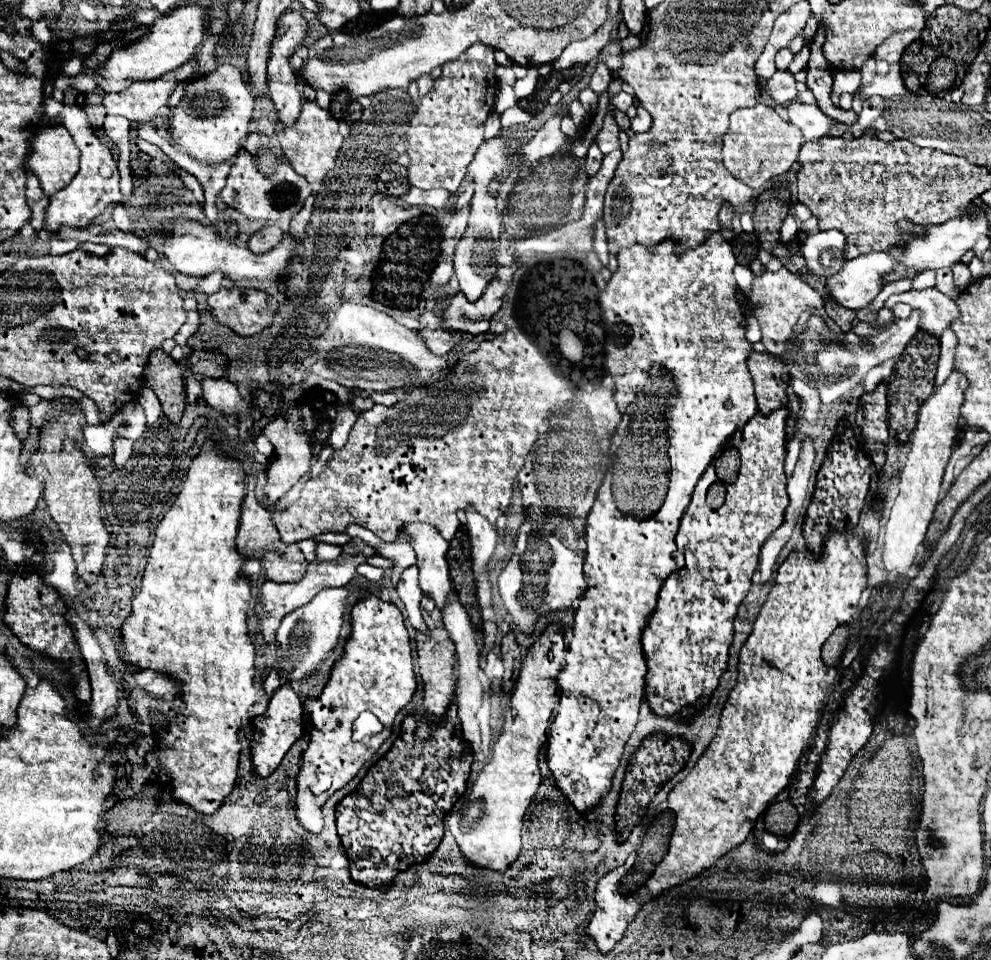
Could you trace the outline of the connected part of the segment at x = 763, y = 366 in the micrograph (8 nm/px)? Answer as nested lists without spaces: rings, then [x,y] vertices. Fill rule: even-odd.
[[[759,352],[751,354],[751,360],[747,366],[755,382],[759,412],[763,416],[769,416],[773,410],[785,408],[789,402],[787,386],[791,380],[787,366],[777,356],[759,354]]]

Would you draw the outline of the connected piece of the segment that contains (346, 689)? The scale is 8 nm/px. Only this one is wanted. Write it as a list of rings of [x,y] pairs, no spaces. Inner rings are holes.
[[[367,596],[351,610],[353,632],[345,644],[345,656],[335,664],[331,678],[315,704],[305,706],[305,714],[311,722],[311,740],[301,754],[301,768],[297,772],[297,796],[295,814],[299,824],[319,834],[319,810],[327,798],[349,784],[361,770],[361,766],[379,750],[385,738],[393,730],[393,720],[401,708],[405,708],[415,690],[417,680],[413,672],[411,640],[403,624],[403,616],[397,606],[383,602],[375,596]],[[357,712],[373,712],[381,724],[383,734],[371,736],[363,742],[351,740],[351,728]]]

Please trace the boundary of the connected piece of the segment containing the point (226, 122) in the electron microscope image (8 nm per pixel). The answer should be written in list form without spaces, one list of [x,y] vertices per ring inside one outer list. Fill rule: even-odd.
[[[221,64],[215,68],[215,72],[187,84],[187,96],[181,100],[181,106],[171,110],[173,118],[171,118],[171,128],[169,128],[169,140],[173,144],[183,146],[191,158],[195,158],[203,164],[225,162],[237,154],[241,138],[249,134],[253,104],[255,104],[255,96],[251,94],[251,88],[243,80],[241,72],[235,66]],[[205,92],[221,94],[225,108],[219,110],[213,118],[195,118],[193,116],[195,114],[193,100],[199,100],[201,94],[205,94]]]

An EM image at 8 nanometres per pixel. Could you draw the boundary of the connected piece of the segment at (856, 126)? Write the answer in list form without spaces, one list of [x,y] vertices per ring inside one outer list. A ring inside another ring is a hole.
[[[871,96],[869,100],[863,102],[863,112],[859,114],[857,122],[847,126],[847,132],[853,134],[853,138],[861,138],[861,134],[865,134],[865,130],[871,128],[871,124],[881,116],[881,112],[883,112],[883,98]]]

